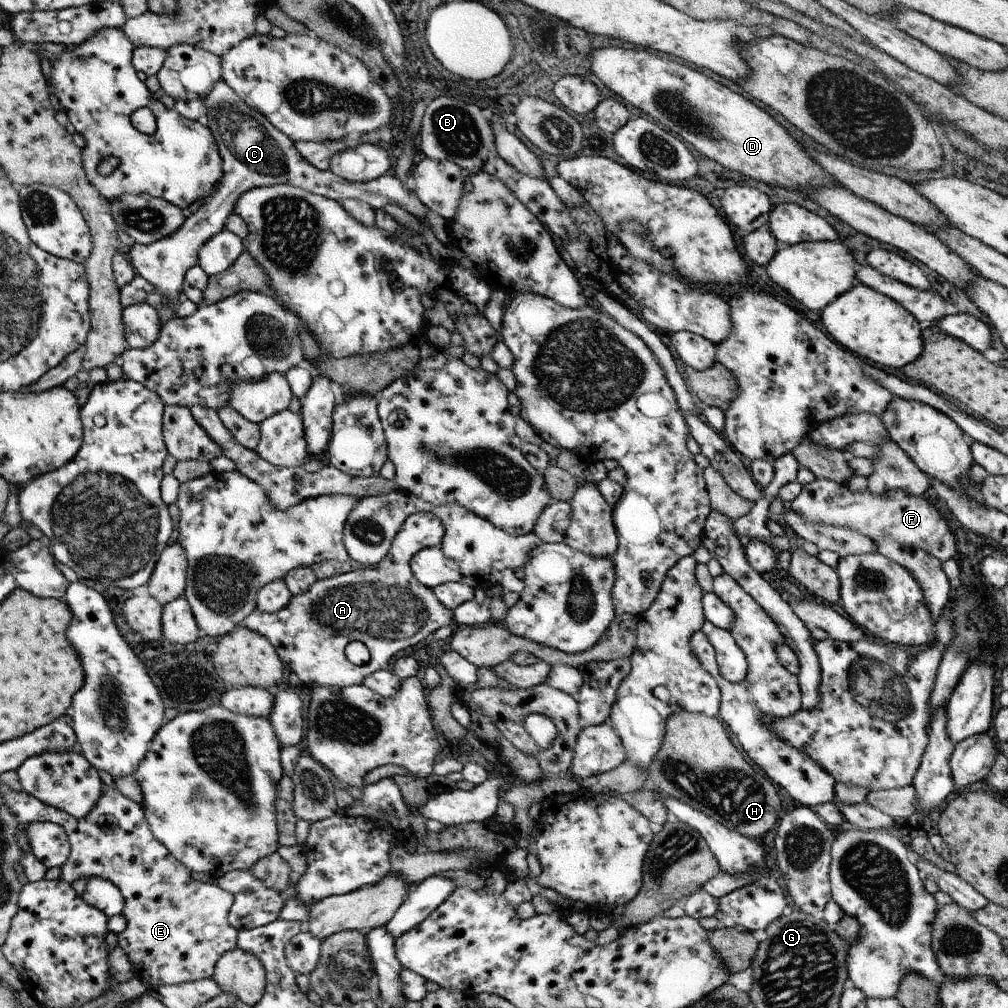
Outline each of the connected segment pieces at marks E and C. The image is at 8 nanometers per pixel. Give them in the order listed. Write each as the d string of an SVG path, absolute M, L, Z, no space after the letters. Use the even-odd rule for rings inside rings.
M104 785L104 792L92 812L84 818L76 818L60 807L49 806L41 799L25 791L6 790L5 803L24 826L30 823L52 822L65 827L72 846L69 860L61 866L62 876L66 882L72 884L78 878L85 880L88 876L96 876L110 880L116 888L120 889L124 897L124 910L121 914L126 918L126 929L117 934L118 946L126 952L128 960L134 966L134 979L146 982L150 987L176 986L185 982L201 981L213 978L218 962L230 950L236 950L237 934L240 932L229 922L229 912L236 900L233 894L222 887L198 882L190 876L190 870L185 863L178 862L178 872L174 864L174 856L168 854L168 848L152 831L145 818L145 809L126 798L118 788Z
M223 79L214 84L214 88L202 98L206 104L206 112L209 124L213 131L217 146L220 148L222 158L222 170L225 177L219 183L217 192L212 197L206 198L199 210L185 218L184 224L170 236L152 242L152 244L138 244L124 249L130 259L130 264L135 272L148 280L162 296L164 302L158 308L162 328L164 324L174 316L176 300L183 294L183 280L186 272L197 264L198 250L204 246L216 233L225 228L226 220L234 210L234 204L242 194L248 193L260 186L292 185L303 188L311 193L334 199L340 202L346 199L361 200L369 204L373 209L382 209L386 204L396 204L410 212L420 223L424 222L434 232L436 238L442 243L450 242L450 221L442 218L440 214L434 214L416 194L410 186L403 184L396 176L382 175L376 181L353 183L345 178L340 178L333 171L318 170L305 156L297 150L293 139L266 118L262 111L256 110L237 91L229 86Z

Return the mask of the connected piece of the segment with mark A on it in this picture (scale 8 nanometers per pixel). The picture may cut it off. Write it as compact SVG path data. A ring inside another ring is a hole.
M419 512L418 514L412 514L410 518L406 518L406 522L402 524L402 528L400 532L396 534L396 538L392 541L389 553L379 562L377 566L372 567L357 567L352 572L342 574L342 576L334 576L334 578L329 579L318 579L311 587L306 594L300 594L300 596L293 596L290 599L289 605L286 608L280 610L280 612L265 613L260 609L254 609L248 618L245 618L244 621L241 622L240 626L249 627L250 630L257 631L258 634L265 635L267 639L273 646L277 649L277 653L281 657L282 662L286 662L286 666L289 669L290 676L292 681L299 683L301 686L309 686L313 688L315 686L327 687L327 686L337 686L338 688L345 688L350 685L359 685L365 681L366 677L369 677L370 674L376 673L379 670L388 670L390 668L390 660L392 660L393 656L396 656L398 652L402 652L402 650L406 650L406 648L412 648L420 642L420 640L424 640L428 638L430 634L435 634L436 630L440 629L444 626L456 627L456 623L454 621L454 610L450 610L448 607L444 606L440 600L438 600L437 596L434 596L434 592L432 592L431 588L420 584L416 577L414 576L411 568L410 568L410 560L414 558L414 555L422 550L424 547L432 547L438 546L440 542L442 542L442 537L444 536L444 526L442 526L442 522L440 522L439 518L436 518L435 514ZM353 640L360 640L366 645L366 648L369 649L370 653L370 661L366 664L362 665L354 665L344 653L346 650L346 646L350 644Z

